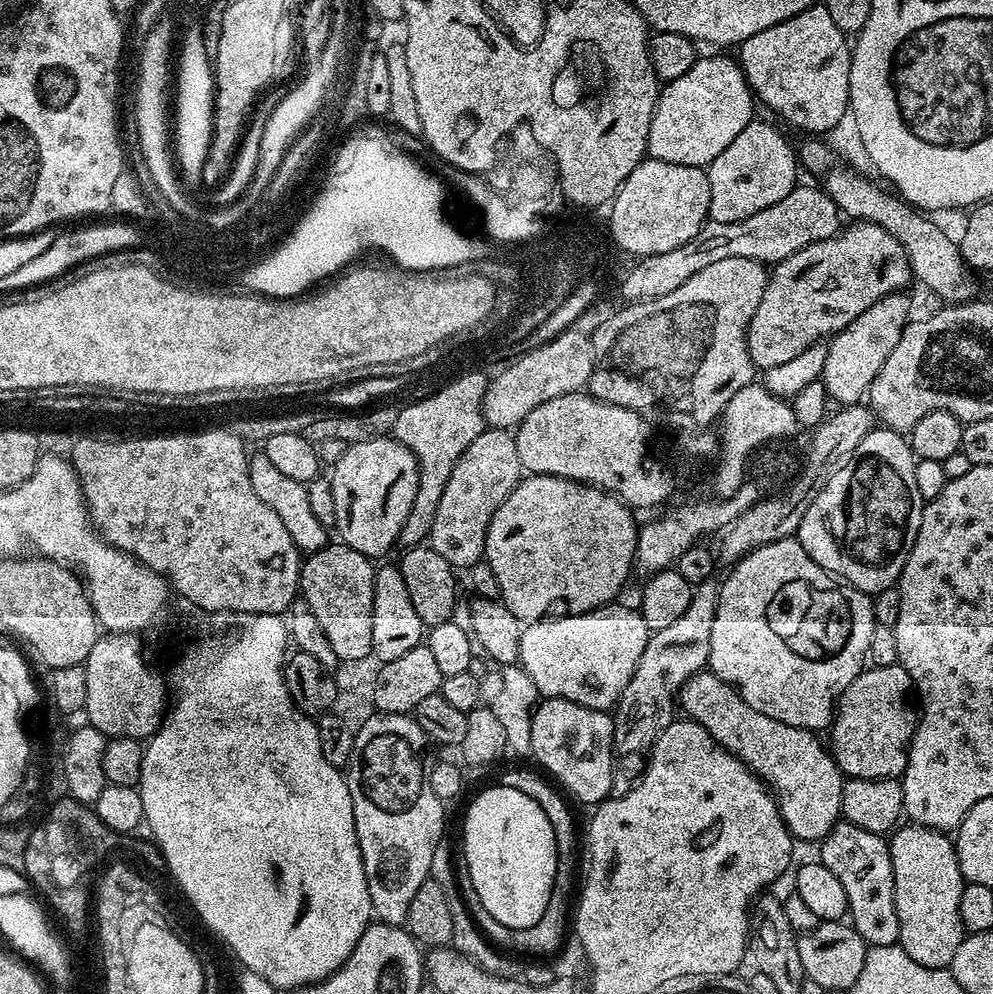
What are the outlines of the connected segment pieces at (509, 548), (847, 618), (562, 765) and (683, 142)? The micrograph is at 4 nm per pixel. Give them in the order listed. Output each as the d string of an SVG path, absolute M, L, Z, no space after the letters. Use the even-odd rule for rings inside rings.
M528 474L516 485L513 492L508 495L506 502L498 506L498 510L490 518L490 526L486 534L486 546L484 547L484 560L488 562L494 577L498 580L500 587L499 599L521 622L535 622L545 619L553 611L555 604L565 604L569 613L592 612L596 608L605 607L617 599L620 587L628 580L628 575L634 572L634 561L636 559L636 533L638 531L638 520L635 520L633 509L629 508L623 500L611 492L605 492L603 488L593 488L586 484L580 484L576 480L567 480L561 476L538 476Z
M789 538L770 542L766 546L756 548L750 554L746 554L742 559L731 565L729 574L720 584L720 601L718 602L718 614L714 614L714 630L710 630L710 655L708 656L708 668L722 682L726 682L730 687L736 689L736 693L754 710L766 714L766 718L774 718L778 722L786 722L786 726L798 726L809 730L827 729L834 719L834 713L838 707L838 701L844 692L858 678L858 674L864 671L870 650L870 638L874 638L876 629L876 619L872 609L872 596L866 592L859 592L853 584L841 582L832 573L818 566L810 554L800 545L799 539Z
M545 699L538 703L532 715L532 740L531 755L573 801L581 800L584 804L596 806L609 799L614 775L614 749L612 716L608 712L590 710L569 700Z
M701 55L682 74L682 78L674 78L667 81L660 89L657 98L656 109L653 112L653 120L650 122L650 138L648 139L648 156L662 162L674 162L678 166L694 166L707 169L708 165L746 130L748 123L754 118L752 112L754 97L744 72L735 59L728 56L704 56Z

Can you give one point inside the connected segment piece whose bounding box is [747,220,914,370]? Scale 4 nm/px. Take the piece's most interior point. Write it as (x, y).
(812, 295)

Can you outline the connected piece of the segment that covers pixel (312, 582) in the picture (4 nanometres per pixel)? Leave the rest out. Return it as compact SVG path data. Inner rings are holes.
M329 542L300 565L299 595L318 618L331 649L342 662L372 655L375 577L373 561L343 542Z

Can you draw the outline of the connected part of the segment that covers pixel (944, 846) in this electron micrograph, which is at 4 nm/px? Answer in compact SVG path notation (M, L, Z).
M911 822L905 825L905 828L897 827L891 833L888 845L894 866L894 902L898 926L901 928L899 946L906 950L906 954L910 954L910 958L914 958L914 962L918 962L918 966L948 968L966 935L960 913L962 890L966 881L958 866L956 846L945 833L937 832L935 828L921 828Z

